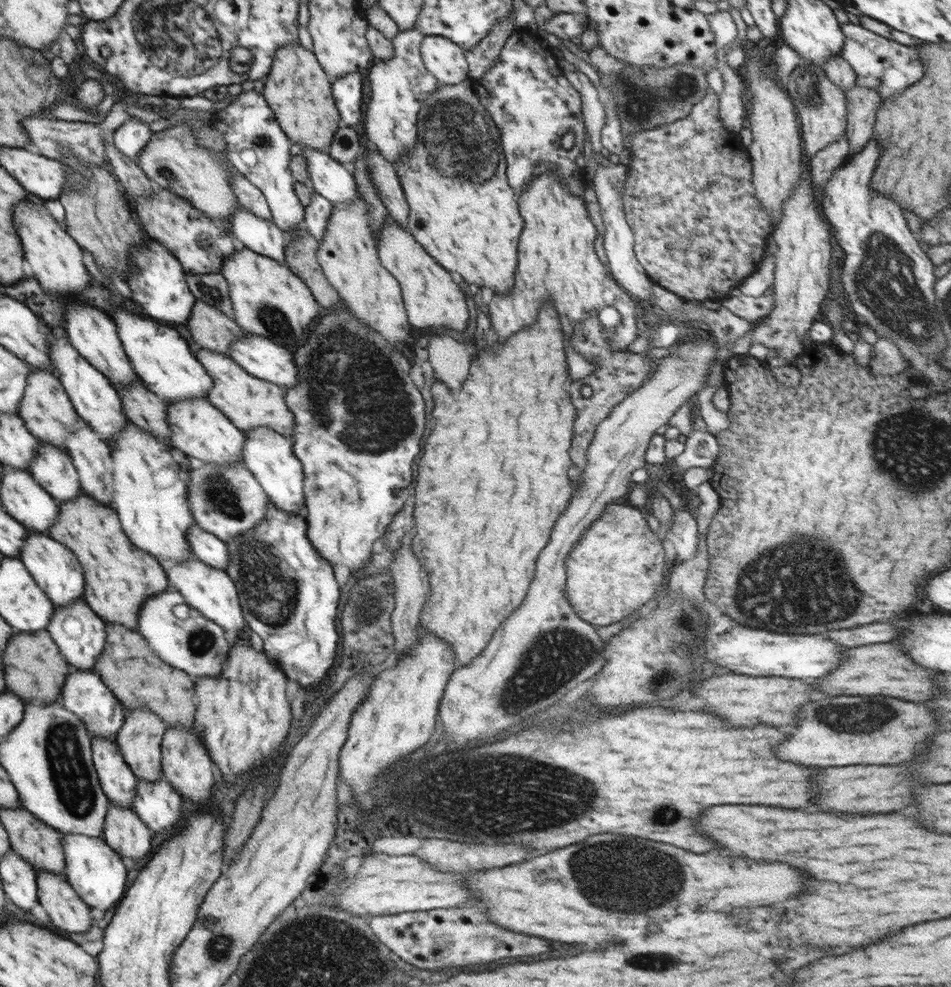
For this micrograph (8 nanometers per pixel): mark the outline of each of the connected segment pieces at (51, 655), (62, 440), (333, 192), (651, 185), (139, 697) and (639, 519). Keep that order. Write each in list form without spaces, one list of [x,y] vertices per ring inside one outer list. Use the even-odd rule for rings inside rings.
[[[47,629],[32,632],[14,631],[4,650],[4,663],[8,690],[19,696],[25,704],[30,701],[42,702],[44,705],[60,702],[62,685],[70,665]]]
[[[33,367],[28,376],[28,384],[22,397],[19,415],[29,427],[29,431],[41,442],[48,442],[66,452],[66,442],[70,438],[70,432],[81,421],[69,393],[64,384],[49,370]]]
[[[304,147],[303,151],[313,190],[327,198],[332,206],[351,203],[356,196],[351,168],[334,160],[326,151],[310,147]]]
[[[708,87],[707,93],[703,96],[702,100],[693,104],[692,110],[686,115],[686,118],[672,122],[672,126],[654,127],[650,130],[636,131],[625,142],[625,147],[630,150],[630,162],[627,165],[627,179],[624,183],[622,202],[624,203],[626,221],[635,236],[633,249],[636,258],[654,283],[663,286],[666,290],[678,296],[697,302],[724,300],[727,298],[729,296],[728,291],[731,288],[738,287],[761,263],[761,260],[765,256],[771,233],[774,232],[774,226],[771,224],[770,218],[768,218],[768,212],[766,212],[760,199],[755,195],[752,161],[749,157],[749,152],[741,144],[739,134],[726,130],[725,126],[720,125],[720,123],[719,95],[716,94],[714,89]]]
[[[105,623],[105,626],[108,628],[105,649],[97,658],[94,670],[126,710],[146,707],[169,722],[171,727],[184,725],[192,729],[197,712],[197,705],[192,704],[196,690],[186,671],[164,664],[140,632],[122,623]]]
[[[623,501],[612,502],[602,514],[590,523],[574,550],[566,560],[566,598],[574,612],[590,624],[608,626],[620,622],[632,612],[638,611],[650,598],[662,591],[664,582],[664,547],[656,533],[649,527],[644,515],[636,507]]]

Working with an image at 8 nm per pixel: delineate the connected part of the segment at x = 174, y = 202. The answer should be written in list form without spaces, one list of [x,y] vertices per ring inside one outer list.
[[[158,185],[149,197],[137,198],[138,214],[141,214],[147,236],[166,245],[190,274],[220,273],[221,264],[234,253],[232,232],[224,230],[222,221],[214,222],[188,199]]]

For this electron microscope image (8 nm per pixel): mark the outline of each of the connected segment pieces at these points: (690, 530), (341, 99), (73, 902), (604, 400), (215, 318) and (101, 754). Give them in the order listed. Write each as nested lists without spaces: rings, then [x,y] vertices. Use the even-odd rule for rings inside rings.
[[[686,506],[684,509],[673,511],[673,523],[669,530],[666,530],[666,540],[672,542],[680,560],[690,560],[698,550],[699,528],[697,520],[686,510]]]
[[[348,73],[331,84],[336,108],[346,126],[352,127],[360,122],[362,110],[361,73]]]
[[[38,871],[38,898],[58,929],[69,933],[90,930],[91,908],[82,902],[64,874]]]
[[[586,332],[579,333],[578,336],[577,334],[573,335],[571,345],[576,352],[578,348],[578,354],[582,357],[590,362],[596,360],[597,364],[597,369],[594,369],[589,375],[570,384],[570,396],[572,396],[572,402],[578,412],[578,418],[574,422],[574,440],[572,440],[572,448],[570,448],[570,458],[582,471],[587,465],[586,451],[596,433],[596,428],[609,416],[614,406],[645,382],[652,373],[654,364],[643,353],[636,354],[628,350],[613,351],[608,341],[606,344],[606,340],[602,341],[602,344],[596,344],[596,340],[590,338]],[[581,386],[591,386],[592,396],[586,398],[581,395]]]
[[[197,300],[193,306],[192,316],[186,325],[193,340],[198,342],[202,349],[218,351],[228,356],[233,342],[246,333],[218,307],[201,300]]]
[[[94,737],[93,757],[98,778],[101,778],[103,790],[110,802],[132,808],[137,794],[138,778],[129,763],[125,762],[125,757],[117,743],[106,737]]]

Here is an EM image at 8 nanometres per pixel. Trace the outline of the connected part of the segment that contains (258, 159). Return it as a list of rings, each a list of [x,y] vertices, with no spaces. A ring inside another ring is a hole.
[[[254,90],[242,91],[226,108],[212,113],[209,124],[222,133],[230,163],[264,194],[274,224],[285,234],[297,233],[304,228],[305,207],[294,192],[296,180],[289,167],[293,142],[280,128],[275,112],[264,95]]]

